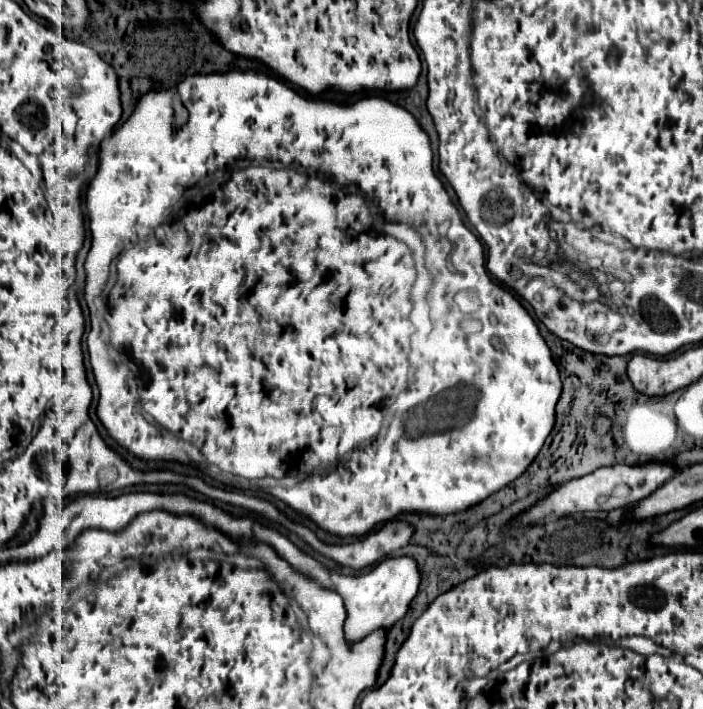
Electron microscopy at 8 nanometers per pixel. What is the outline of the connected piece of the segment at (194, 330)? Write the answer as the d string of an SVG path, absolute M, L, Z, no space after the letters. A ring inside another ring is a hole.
M231 71L231 73L211 73L211 75L197 75L197 77L187 77L187 79L185 79L185 81L183 81L183 83L181 83L181 85L177 85L177 87L175 87L175 89L171 89L171 91L159 91L159 93L149 93L149 95L145 95L145 97L141 97L141 99L139 99L139 103L137 103L137 107L135 107L135 111L133 111L133 115L131 115L131 117L129 117L129 119L127 119L127 121L125 121L125 123L123 123L123 125L121 125L121 127L119 127L119 129L117 129L117 131L115 131L115 133L113 133L113 135L111 135L111 137L109 137L109 139L105 139L105 141L103 141L103 143L101 143L101 149L99 149L99 157L101 157L101 163L99 163L99 171L97 171L97 175L95 175L95 177L93 177L93 181L91 181L91 183L89 183L89 189L87 189L87 211L89 211L89 229L91 229L91 251L89 251L89 255L87 255L87 261L85 261L85 271L87 271L87 285L85 285L85 301L87 301L87 305L89 305L89 309L91 309L91 333L89 333L89 337L87 337L87 349L89 349L89 361L91 361L91 367L93 367L93 375L95 375L95 383L97 383L97 387L99 387L99 393L101 393L101 397L99 397L99 405L97 405L97 415L99 415L99 419L101 419L101 421L103 421L103 425L105 425L105 427L107 427L107 431L109 431L109 435L111 435L111 437L113 437L113 439L115 439L115 441L119 441L119 443L121 443L121 445L123 445L123 447L127 447L127 449L129 449L129 451L131 451L131 453L135 453L135 455L137 455L137 457L143 457L143 459L144 459L144 460L154 460L154 461L159 461L159 460L161 460L161 461L162 461L162 460L164 460L164 458L163 458L163 457L164 457L164 454L163 454L163 451L165 451L165 449L169 449L169 447L171 447L171 439L169 439L169 437L163 437L163 435L161 435L161 431L157 431L157 430L165 430L165 429L169 429L169 431L171 431L171 433L175 433L175 435L179 435L179 437L181 437L181 439L185 439L185 441L189 441L189 443L193 443L193 445L195 445L195 447L197 447L197 449L201 449L201 453L203 453L203 455L205 455L205 457L207 457L207 461L209 461L209 463L213 463L213 465L217 465L217 467L219 467L219 469L221 469L221 471L225 471L225 473L231 473L231 475L239 475L239 477L245 477L245 479L261 479L261 477L265 477L265 475L271 475L271 477L275 477L275 479L281 479L281 477L283 477L283 475L291 475L291 473L295 473L295 471L307 471L307 473L311 473L311 471L315 471L315 469L325 469L325 467L329 467L329 465L333 465L333 463L339 463L339 459L345 459L345 457L347 457L347 459L349 459L349 461L351 461L351 459L353 459L353 453L355 453L355 451L357 451L357 463L340 463L340 464L339 464L339 465L338 465L338 466L337 466L337 469L331 469L331 471L327 471L327 473L311 473L311 475L307 475L307 477L305 477L305 479L303 479L303 481L297 481L297 483L295 483L295 485L293 485L293 487L279 487L279 489L281 489L281 493L279 493L279 491L277 491L277 495L275 495L275 497L277 497L277 499L281 499L281 501L285 501L285 503L287 503L287 505L291 505L291 507L293 507L293 509L295 509L295 511L299 511L299 513L303 513L303 515L307 515L307 517L309 517L309 519L313 519L313 521L315 521L315 523L317 523L317 525L319 525L319 527L321 527L321 529L325 529L325 531L329 531L329 533L331 533L331 535L339 535L339 537L353 537L353 535L365 535L365 533L367 533L367 531L371 531L371 529L373 529L373 527L375 527L375 525L377 525L377 523L385 523L385 521L389 521L389 519L393 519L393 517L397 517L397 515L399 515L399 513L415 513L415 511L425 511L425 513L431 513L431 515L447 515L447 513L455 513L455 511L465 511L465 509L469 509L469 507L471 507L471 505L475 505L475 503L479 503L479 501L483 501L483 499L485 499L485 497L487 497L487 495L491 495L491 493L495 493L495 491L497 491L497 489L501 489L501 487L505 487L505 485L507 485L507 483L511 483L511 481L513 481L513 479L515 479L515 477L517 477L517 475L521 475L521 473L523 473L523 471L525 471L525 469L527 469L527 467L529 467L529 463L531 463L531 461L533 461L533 459L535 459L535 455L537 455L537 453L539 453L539 449L541 449L541 447L543 447L543 443L545 443L545 439L547 439L547 435L549 435L549 431L551 431L551 429L553 429L553 423L555 423L555 403L557 403L557 399L559 399L559 395L561 395L561 379L559 379L559 371L557 371L557 367L555 367L555 363L553 363L553 359L551 359L551 353L549 353L549 347L547 347L547 345L545 345L545 341L543 341L543 337L541 337L541 335L539 335L539 329L537 329L537 325L533 325L533 319L531 319L531 315L529 315L529 313L527 313L527 311L525 311L525 307L523 307L523 305L521 305L521 303L519 303L519 301L517 301L517 299L515 299L515 297L513 297L513 295L511 295L511 293L509 293L509 291L507 291L507 290L505 290L505 289L504 289L504 288L502 288L502 287L501 287L501 286L499 286L499 285L498 285L498 284L497 284L497 283L495 283L495 282L494 282L494 281L492 281L492 279L491 279L491 278L490 278L490 276L489 276L489 274L488 274L488 272L487 272L487 269L486 269L486 262L485 262L485 253L484 253L484 247L483 247L483 244L482 244L482 242L481 242L481 240L480 240L480 239L477 239L477 237L476 237L476 235L474 235L474 234L473 234L473 233L472 233L472 231L470 231L470 229L468 229L468 227L466 227L466 226L465 226L465 224L464 224L464 223L463 223L463 221L462 221L462 218L461 218L461 214L460 214L460 209L459 209L459 206L458 206L458 205L457 205L457 204L456 204L456 203L455 203L455 202L454 202L454 201L453 201L453 200L452 200L452 199L451 199L451 197L449 197L449 195L448 195L448 193L447 193L447 191L446 191L446 189L445 189L445 187L444 187L444 186L443 186L443 184L442 184L442 183L441 183L441 181L439 181L439 179L437 179L437 175L435 175L435 171L433 171L433 151L431 151L431 145L429 145L429 137L427 137L427 133L425 133L425 131L423 131L423 129L421 129L421 127L419 127L419 123L417 123L417 121L415 121L415 117L413 117L413 115L411 115L411 113L409 113L409 111L405 111L405 109L403 109L403 107L399 107L399 105L393 105L393 103L389 103L389 101L385 101L385 99L381 99L381 97L363 97L363 99L359 99L359 101L357 101L357 103L329 103L329 101L317 101L317 99L315 99L315 97L305 97L305 95L301 95L301 93L297 93L297 91L293 91L293 89L291 89L291 87L289 87L289 85L285 85L285 83L283 83L283 81L279 81L279 79L277 79L277 77L275 77L275 75L269 75L269 73L261 73L261 71L247 71L247 73L243 73L243 71ZM237 159L245 159L245 161L249 161L249 163L251 163L251 165L261 165L261 163L263 163L263 161L273 161L273 159L277 159L277 161L279 161L279 163L283 163L283 165L293 165L293 163L297 163L297 165L303 165L303 167L311 167L311 169L315 169L315 171L317 171L317 173L323 173L323 175L327 175L327 177L331 177L331 179L333 179L333 181L335 181L335 183L333 183L333 181L329 181L329 179L325 179L325 177L311 177L311 179L309 179L309 177L305 177L305 175L301 175L301 173L297 173L297 171L295 171L295 169L281 169L281 171L273 171L273 169L263 169L263 167L245 167L245 169L235 169L235 171L231 171L231 169L233 169L233 167L235 167L235 161L237 161ZM213 171L229 171L229 173L225 173L225 175L223 175L223 177L221 177L221 179L219 179L219 181L215 181L215 183L213 183L213 185L209 185L209 187L207 187L207 189L205 189L205 191L203 191L203 193L201 193L201 195L199 195L199 197L191 197L191 199L181 199L181 197L183 197L183 193L185 193L185 191L187 191L187 189L189 189L189 187L193 187L193 185L195 185L195 183L199 183L199 179L205 179L205 177L207 177L207 173L213 173ZM337 183L341 183L341 185L345 185L345 187L351 187L351 185L355 185L355 187L357 187L357 189L359 189L359 191L361 191L361 193L363 193L363 197L367 197L367 199L369 199L369 201L371 201L371 199L373 199L373 197L375 197L375 203L377 203L377 207L381 207L381 213L383 213L383 215L385 215L385 219L387 219L387 221L391 221L391 223L407 223L407 225L409 225L409 227L413 227L413 229L415 229L415 231L417 231L417 233L419 233L419 239L421 239L421 243L423 243L423 247L425 247L425 243L431 243L431 247L435 247L435 249L437 249L437 251L439 251L439 253L445 253L445 251L449 251L449 249L453 249L453 251L451 251L451 255L449 255L449 257L447 257L447 255L439 255L439 257L435 257L435 259L437 259L437 263L435 263L435 271L437 271L437 269L439 269L439 271L441 271L441 269L443 269L443 265L445 265L445 263L443 263L443 261L445 261L445 259L447 259L447 261L449 261L449 265L451 265L451 267L449 267L449 271L457 271L457 277L459 277L459 279L461 279L461 285L457 285L457 291L455 291L455 295L453 295L453 297L451 297L451 299L453 299L453 303L451 303L451 305L447 305L447 285L445 285L445 291L443 291L443 301L445 301L445 305L443 305L443 307L441 307L441 319L439 319L439 317L431 317L431 313L433 313L433 307L431 307L431 305L435 305L435 297L433 297L433 303L431 303L431 301L429 301L429 299L431 299L431 291L433 291L433 289L435 289L435 281L434 281L434 282L433 282L433 284L432 284L432 285L431 285L431 286L425 286L425 284L422 284L422 285L421 285L421 286L420 286L420 288L419 288L419 290L417 290L417 301L413 301L413 304L412 304L412 302L411 302L411 300L413 300L413 290L412 290L412 289L413 289L413 286L414 286L414 283L415 283L415 281L416 281L416 277L417 277L417 270L416 270L416 267L413 267L413 259L411 259L411 251L409 251L409 249L407 249L407 247L405 247L405 245L403 245L403 243L399 243L399 241L395 241L395 239L393 239L393 237L389 237L389 235L385 235L385 233L383 233L383 231L381 231L381 227L379 227L379 223L381 223L381 221L379 221L379 219L377 219L377 213L375 213L375 211L373 211L373 207L371 207L371 205L367 205L367 201L365 201L365 199L363 199L363 197L361 197L361 193L349 193L349 191L347 191L347 189L341 189L341 187L339 187L339 185L337 185ZM115 261L117 261L117 271L119 271L119 279L117 279L117 283L115 283L115 287L113 287L113 289L111 289L111 291L109 291L109 295L107 295L107 297L105 297L105 305L107 305L107 313L105 313L105 319L107 319L107 323L109 323L109 327L111 327L111 343L113 343L113 347L115 347L115 349L117 349L117 351L119 351L119 353L121 353L121 355L123 355L123 359L125 359L125 363L127 363L127 365L129 365L129 369L131 369L131 371L133 371L133 373L135 373L135 375L134 375L134 374L132 374L132 372L131 372L131 371L130 371L130 370L129 370L129 369L128 369L128 367L126 367L126 366L124 366L124 365L123 365L123 364L120 364L120 363L117 363L117 362L115 362L115 361L114 361L114 360L113 360L113 359L111 359L111 357L109 357L109 353L107 353L107 347L105 347L105 343L103 343L103 337L101 337L101 325L99 325L99 321L97 321L97 307L95 307L95 305L93 305L93 301L95 301L95 297L97 297L97 295L101 295L101 291L103 291L103 287L105 287L105 285L107 285L107 279L109 279L109 267L111 267L111 265L113 265L113 263L115 263ZM415 305L417 305L417 307L419 307L419 311L417 311L417 319L415 319L415 321L413 321L413 319L411 319L411 315L415 315ZM410 320L411 320L411 321L412 321L412 322L420 322L420 323L419 323L419 327L418 327L418 331L417 331L417 329L416 329L416 327L415 327L415 326L414 326L414 325L413 325L413 324L412 324L412 322L411 322L411 321L410 321ZM135 382L137 382L137 383L139 383L139 395L141 395L141 401L143 401L143 409L145 409L145 411L147 411L147 413L149 413L149 415L151 415L151 417L153 417L153 419L151 419L151 418L145 418L145 417L144 417L144 415L141 415L141 411L137 411L137 400L138 400L138 397L137 397L137 390L138 390L138 388L137 388L137 387L138 387L138 385L137 385L137 384L135 384ZM400 393L401 393L401 397L403 397L403 395L405 395L405 397L403 397L403 399L399 399L399 403L393 403L393 407L389 407L389 427L387 427L387 425L386 425L386 414L387 414L387 413L386 413L386 409L385 409L385 405L387 405L387 403L391 403L391 401L393 401L393 399L395 399L395 397L398 397L398 395L399 395L399 394L400 394ZM380 433L381 433L381 439L377 439L377 443L363 443L363 441L369 441L369 439L373 439L373 437L375 437L375 435L377 435L377 436L378 436L378 435L380 435Z

